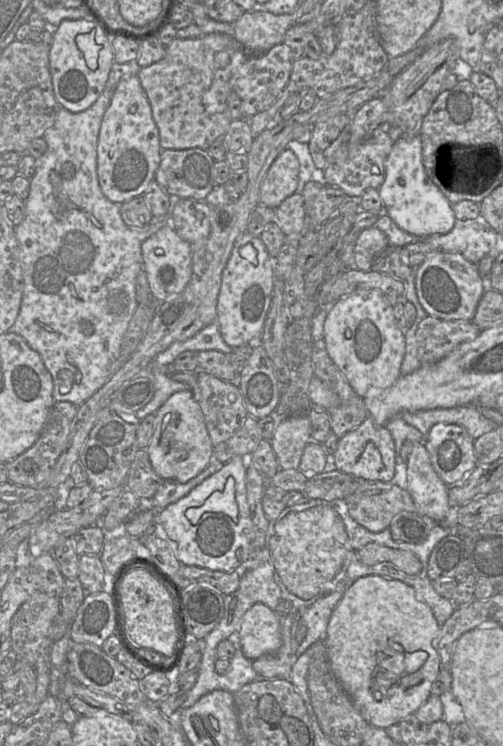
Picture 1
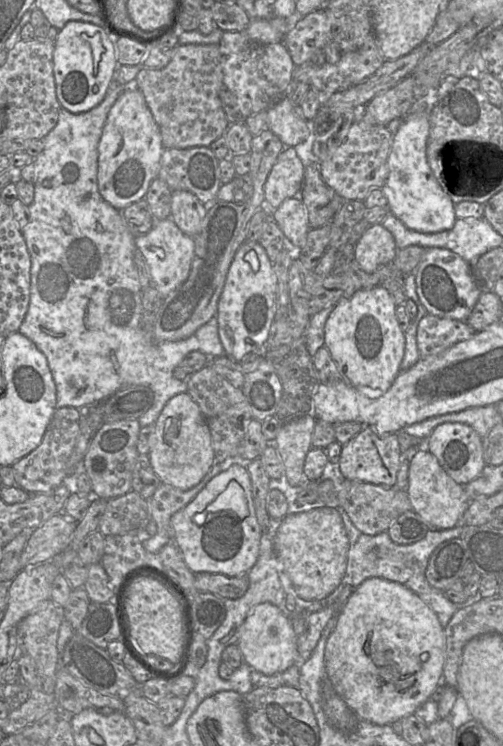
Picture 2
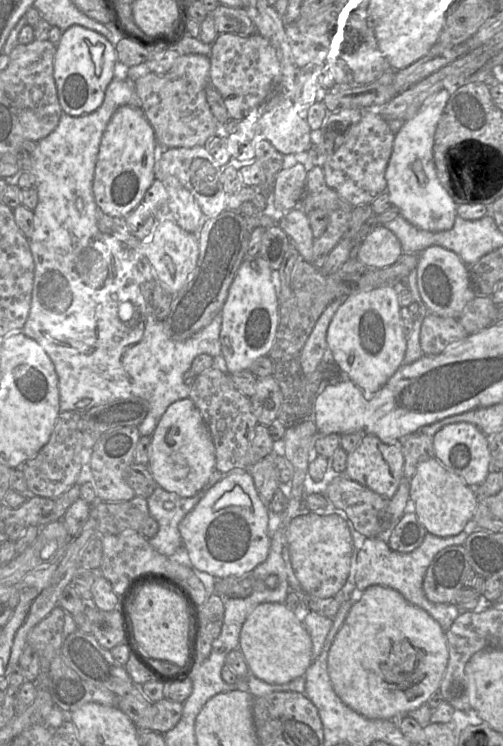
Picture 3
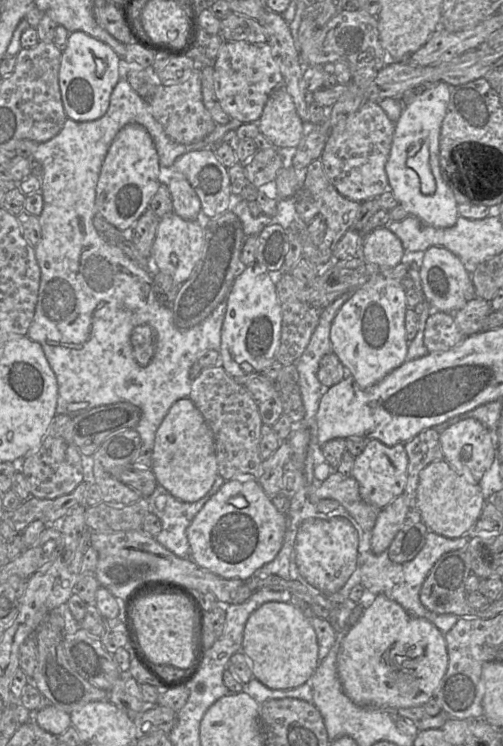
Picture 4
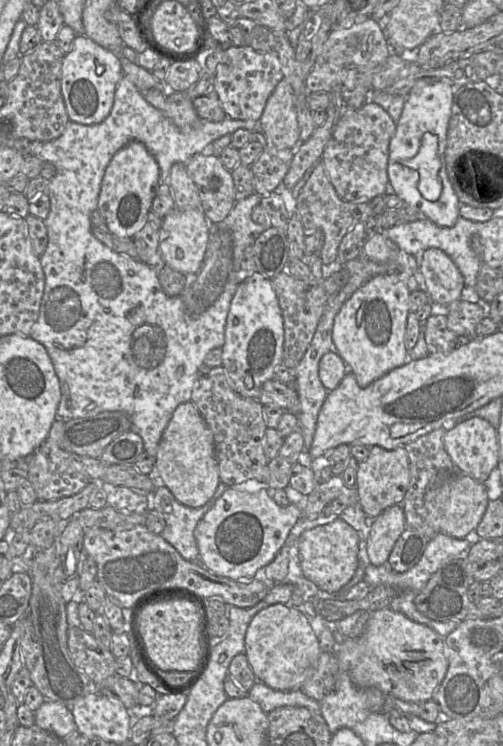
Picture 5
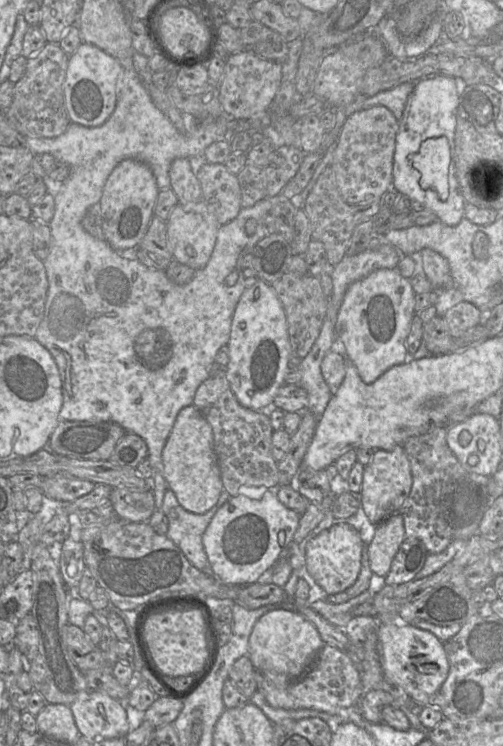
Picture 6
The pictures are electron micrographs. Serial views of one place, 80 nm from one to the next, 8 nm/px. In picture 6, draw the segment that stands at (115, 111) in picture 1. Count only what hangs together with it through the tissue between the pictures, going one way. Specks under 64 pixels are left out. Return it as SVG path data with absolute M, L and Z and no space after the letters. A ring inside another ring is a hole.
M136 159L122 160L110 173L99 201L105 240L116 251L135 250L144 237L160 189L152 170Z

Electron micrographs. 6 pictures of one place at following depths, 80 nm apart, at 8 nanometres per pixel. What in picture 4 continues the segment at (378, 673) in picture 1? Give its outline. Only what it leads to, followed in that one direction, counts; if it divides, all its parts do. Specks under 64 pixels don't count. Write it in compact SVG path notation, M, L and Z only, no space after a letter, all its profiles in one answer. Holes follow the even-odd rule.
M383 594L370 596L359 620L337 633L343 633L337 674L344 693L358 706L423 706L434 696L448 668L445 635L427 619L409 614Z

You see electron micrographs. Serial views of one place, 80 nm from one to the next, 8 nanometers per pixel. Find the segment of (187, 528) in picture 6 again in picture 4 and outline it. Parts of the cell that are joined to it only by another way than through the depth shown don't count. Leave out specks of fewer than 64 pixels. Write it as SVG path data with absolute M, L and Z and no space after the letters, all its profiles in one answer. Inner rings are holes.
M218 474L209 492L193 503L182 502L171 495L162 485L148 499L149 510L159 517L162 530L155 539L180 558L190 558L187 528L205 503L217 493L226 480Z

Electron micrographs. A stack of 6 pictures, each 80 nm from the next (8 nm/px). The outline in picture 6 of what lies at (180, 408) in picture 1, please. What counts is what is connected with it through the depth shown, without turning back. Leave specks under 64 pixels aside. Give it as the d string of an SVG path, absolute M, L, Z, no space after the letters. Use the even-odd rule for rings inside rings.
M192 404L180 410L162 451L164 478L179 504L189 512L204 514L216 505L224 490L210 424Z

